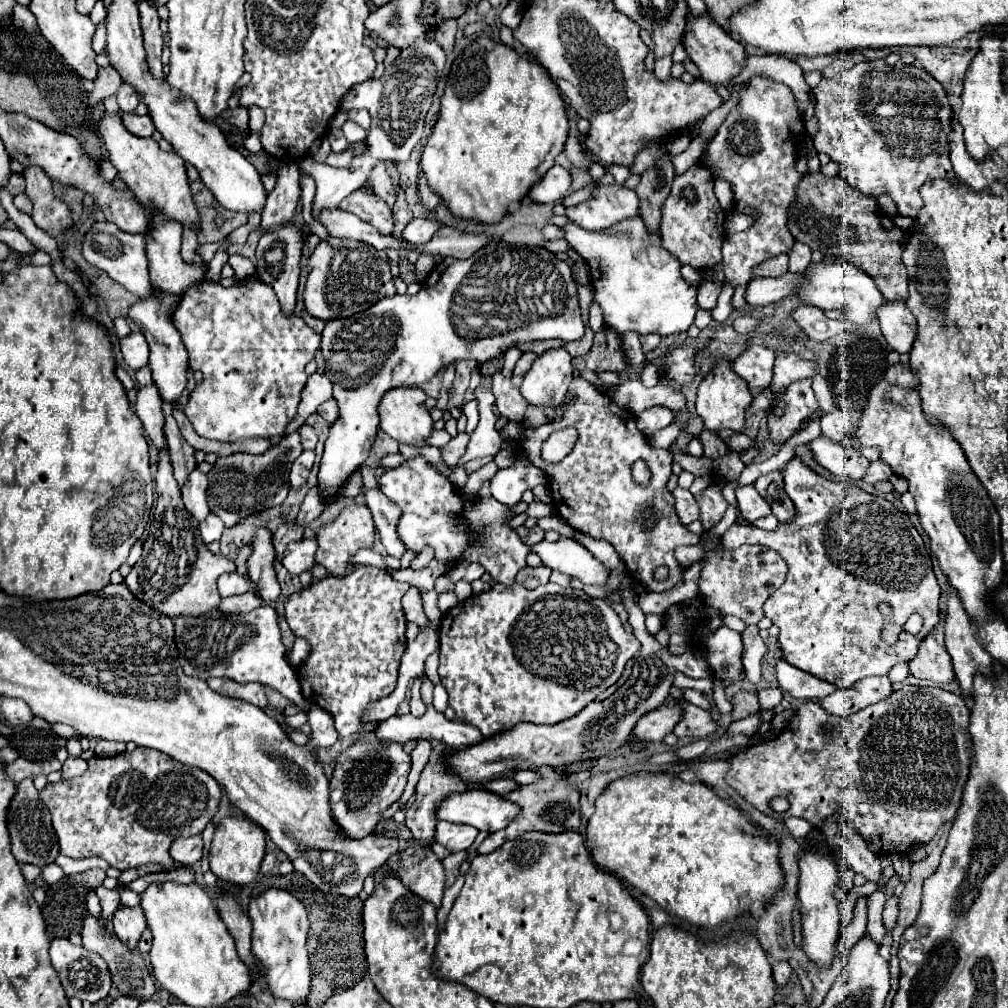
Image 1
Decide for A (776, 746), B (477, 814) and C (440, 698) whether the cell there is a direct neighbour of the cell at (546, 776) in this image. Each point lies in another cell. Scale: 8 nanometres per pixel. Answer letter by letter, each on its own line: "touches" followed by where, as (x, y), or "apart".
A: apart
B: touches (512, 819)
C: apart

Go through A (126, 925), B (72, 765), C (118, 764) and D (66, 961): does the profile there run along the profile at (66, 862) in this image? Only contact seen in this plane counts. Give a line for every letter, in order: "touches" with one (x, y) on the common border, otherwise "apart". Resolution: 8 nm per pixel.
A: apart
B: apart
C: touches (86, 857)
D: apart

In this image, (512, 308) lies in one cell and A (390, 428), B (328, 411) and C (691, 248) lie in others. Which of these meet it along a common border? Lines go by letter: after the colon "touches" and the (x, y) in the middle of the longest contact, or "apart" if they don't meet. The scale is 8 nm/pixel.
A: touches (383, 395)
B: touches (338, 409)
C: apart

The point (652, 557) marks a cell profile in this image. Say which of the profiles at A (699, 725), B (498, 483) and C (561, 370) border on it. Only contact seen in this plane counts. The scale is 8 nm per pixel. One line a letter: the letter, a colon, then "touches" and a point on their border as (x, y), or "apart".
A: apart
B: touches (543, 471)
C: touches (567, 390)

